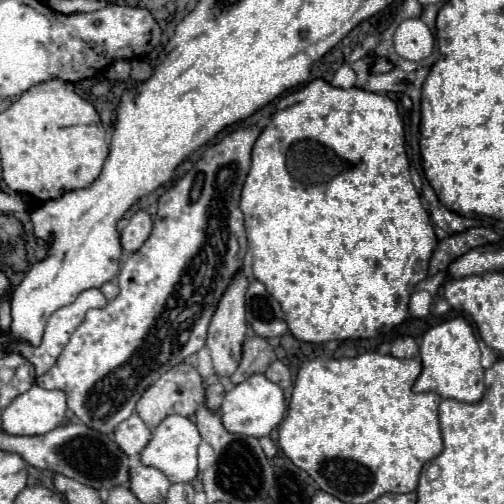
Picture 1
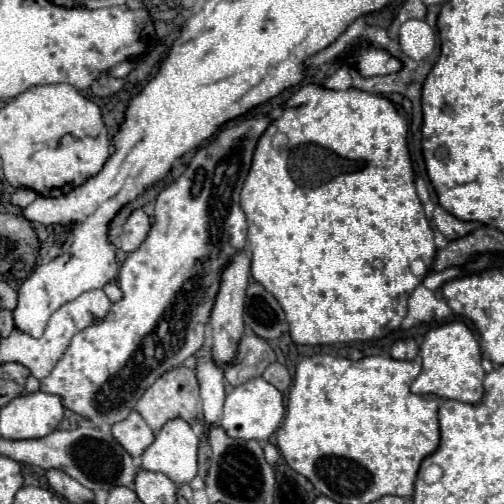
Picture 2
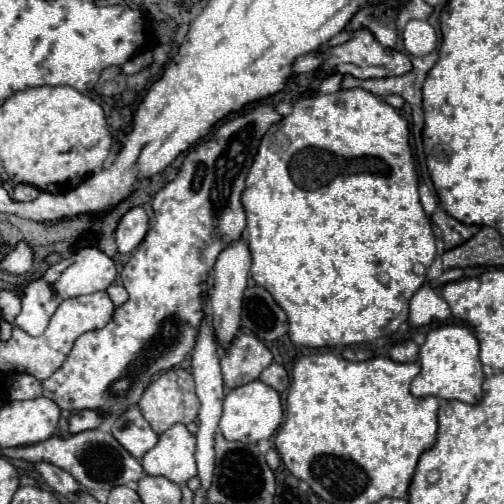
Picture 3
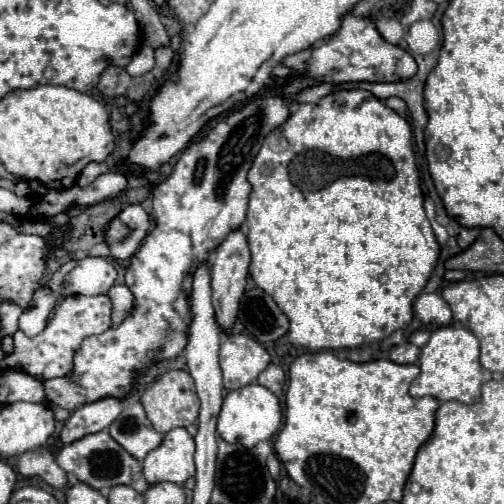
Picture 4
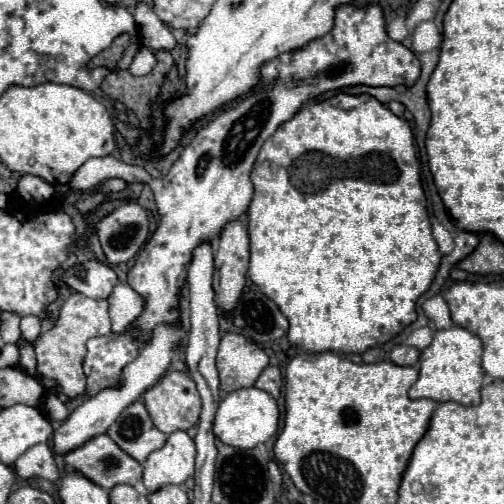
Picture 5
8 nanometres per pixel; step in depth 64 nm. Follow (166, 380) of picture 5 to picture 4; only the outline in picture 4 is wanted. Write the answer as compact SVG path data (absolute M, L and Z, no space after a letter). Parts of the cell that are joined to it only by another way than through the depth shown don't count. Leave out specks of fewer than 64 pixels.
M170 370L166 374L162 374L152 386L148 386L142 394L142 406L146 410L148 420L152 422L154 430L160 434L170 432L172 428L188 428L190 424L194 424L194 420L198 418L200 412L200 400L196 396L196 388L194 388L194 380L188 372L184 370Z

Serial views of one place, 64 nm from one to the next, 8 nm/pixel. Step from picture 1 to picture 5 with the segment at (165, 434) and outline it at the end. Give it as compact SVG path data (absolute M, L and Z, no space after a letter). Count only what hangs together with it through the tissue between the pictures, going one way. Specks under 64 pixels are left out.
M174 432L168 436L164 448L154 450L144 462L144 486L148 492L156 492L168 484L184 484L194 476L196 446L186 432Z

